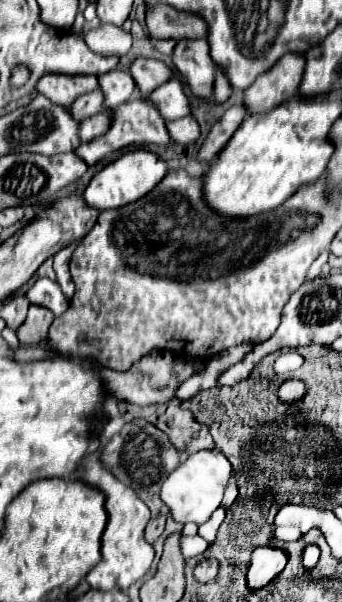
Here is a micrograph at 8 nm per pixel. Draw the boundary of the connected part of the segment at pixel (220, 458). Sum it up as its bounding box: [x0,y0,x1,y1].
[160,451,232,523]

